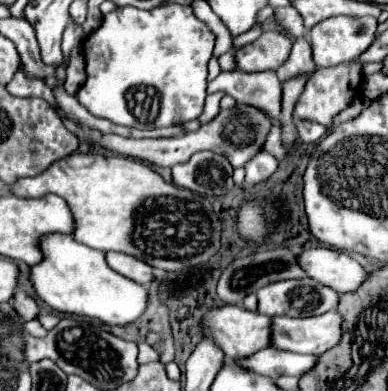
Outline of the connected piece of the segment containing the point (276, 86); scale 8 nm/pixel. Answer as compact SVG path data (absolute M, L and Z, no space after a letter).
M240 69L220 71L220 75L207 84L207 94L212 91L224 91L238 103L254 105L266 111L272 119L276 119L276 115L280 113L282 83L276 77L276 71L264 73L244 73Z

